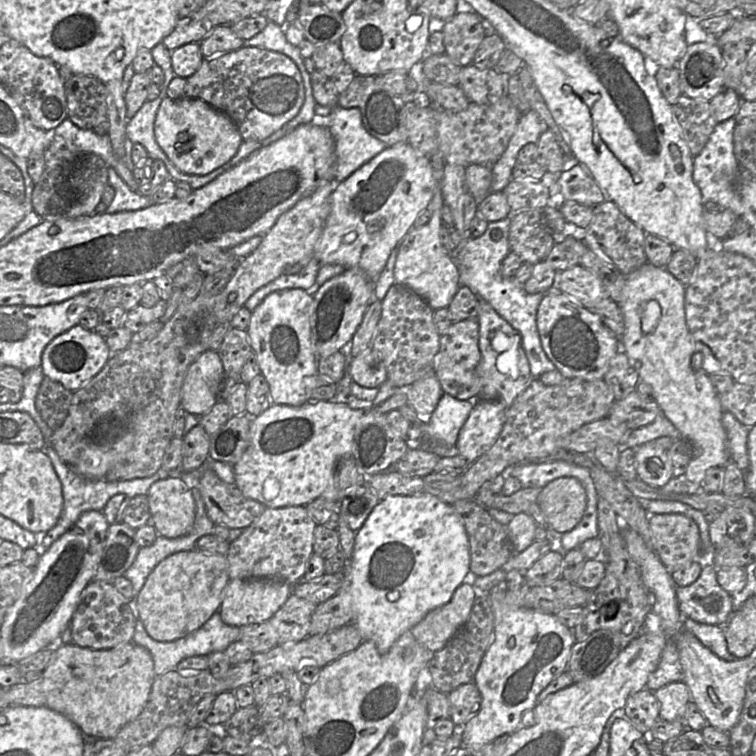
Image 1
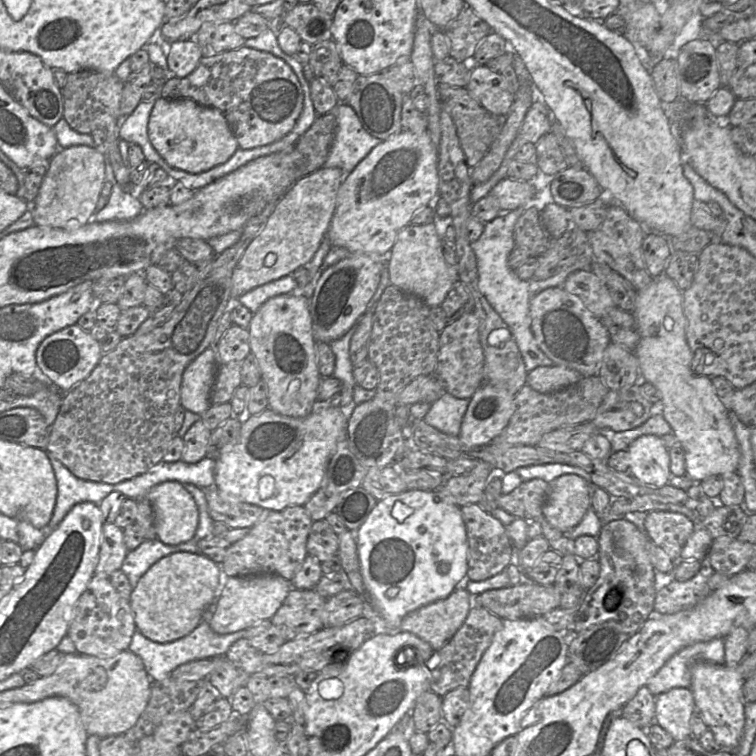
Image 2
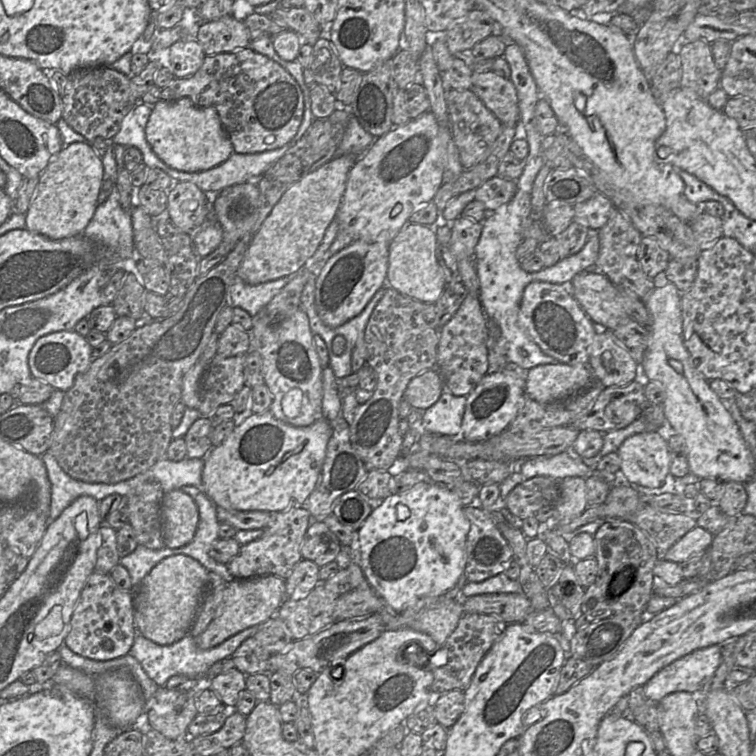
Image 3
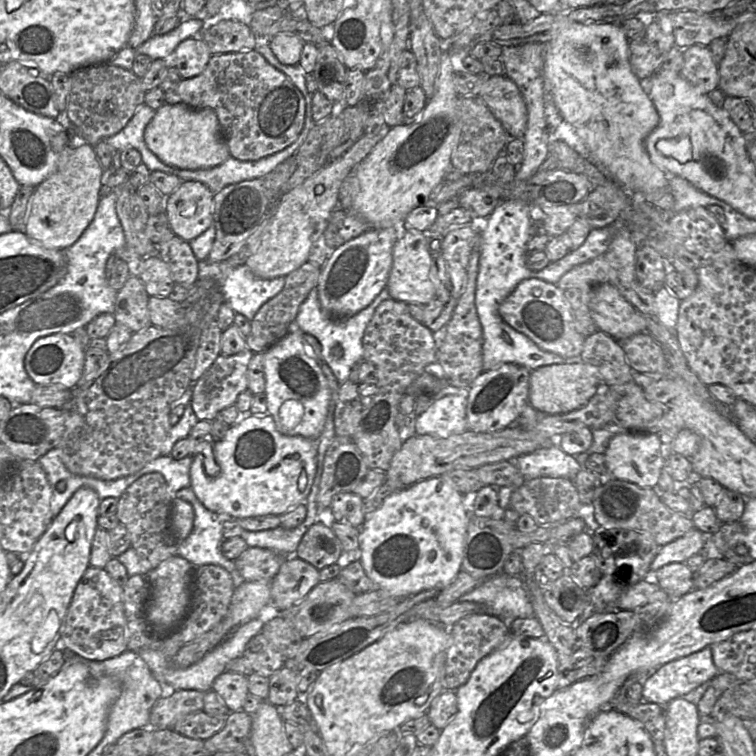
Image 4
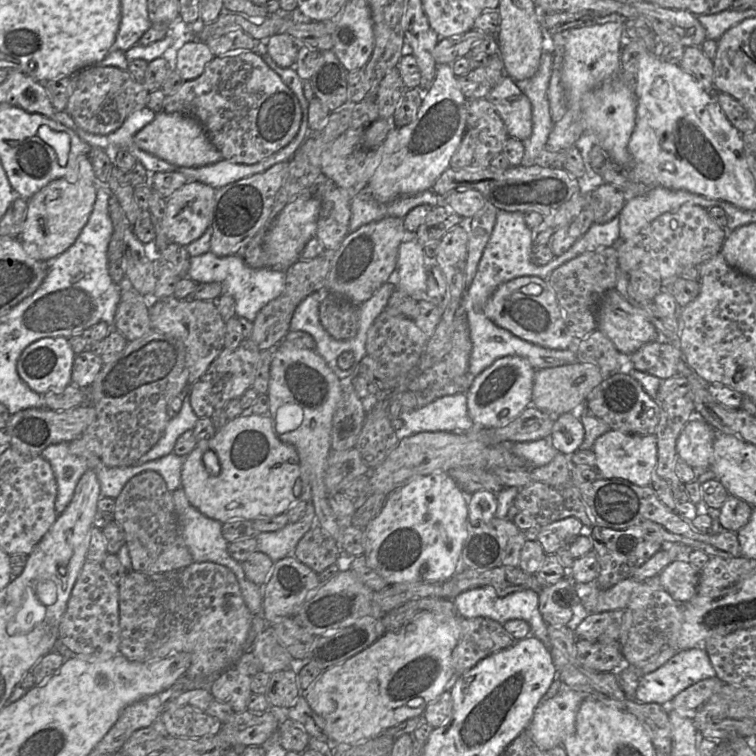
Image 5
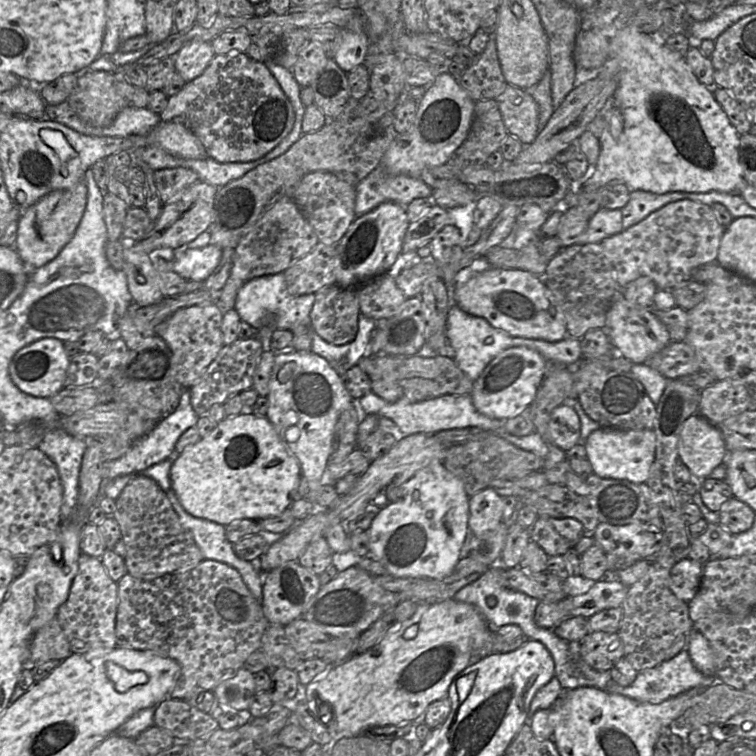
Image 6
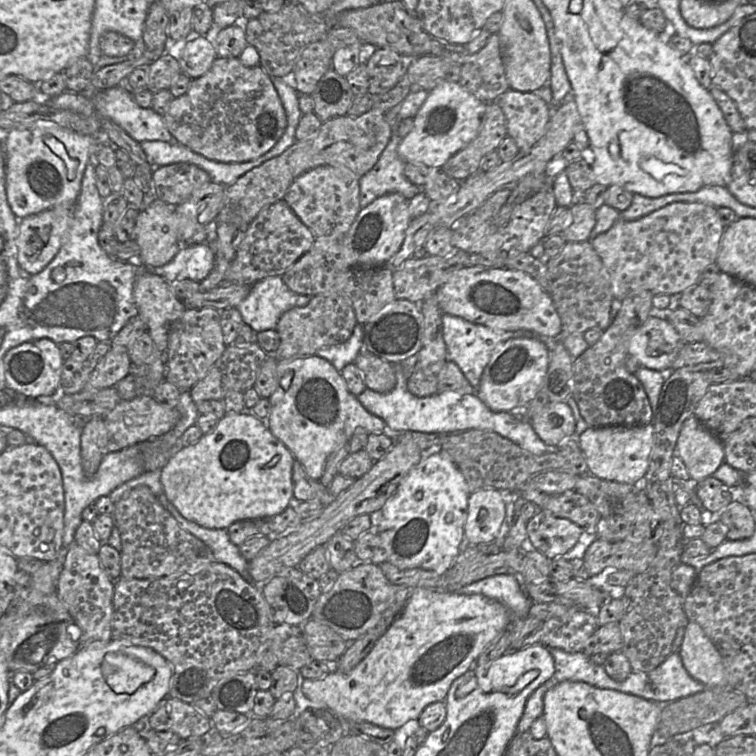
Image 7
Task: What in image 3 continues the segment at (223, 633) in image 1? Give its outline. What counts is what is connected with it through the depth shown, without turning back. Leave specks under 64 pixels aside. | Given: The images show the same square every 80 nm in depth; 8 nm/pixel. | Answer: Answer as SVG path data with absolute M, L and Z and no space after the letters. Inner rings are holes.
M252 626L244 629L221 644L207 650L200 649L196 644L196 637L189 633L173 644L159 645L137 633L136 630L134 643L128 654L131 654L141 664L146 674L159 687L165 686L168 679L175 675L182 675L189 679L207 678L207 672L210 667L222 659L231 657L243 641L256 633L257 628L258 626Z

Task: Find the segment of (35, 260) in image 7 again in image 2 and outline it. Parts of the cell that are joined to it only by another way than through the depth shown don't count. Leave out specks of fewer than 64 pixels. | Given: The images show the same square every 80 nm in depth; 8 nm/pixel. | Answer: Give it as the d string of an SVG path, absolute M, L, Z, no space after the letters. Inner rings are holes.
M77 145L59 149L49 160L38 194L30 204L34 225L75 229L94 221L105 182L105 156L96 148Z

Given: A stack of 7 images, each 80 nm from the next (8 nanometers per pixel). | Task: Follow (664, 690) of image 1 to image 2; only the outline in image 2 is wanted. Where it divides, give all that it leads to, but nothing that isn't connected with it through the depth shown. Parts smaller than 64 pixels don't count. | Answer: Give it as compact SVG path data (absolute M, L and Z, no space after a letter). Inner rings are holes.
M672 688L657 695L655 699L655 722L665 729L674 741L691 737L691 717L696 710L691 689Z

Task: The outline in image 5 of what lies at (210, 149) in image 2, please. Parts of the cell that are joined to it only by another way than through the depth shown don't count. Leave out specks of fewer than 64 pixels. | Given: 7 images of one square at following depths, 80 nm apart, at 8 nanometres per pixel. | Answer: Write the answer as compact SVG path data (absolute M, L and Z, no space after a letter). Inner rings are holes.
M156 113L154 120L135 134L134 143L143 151L179 168L206 166L222 159L202 124L196 118L181 113Z

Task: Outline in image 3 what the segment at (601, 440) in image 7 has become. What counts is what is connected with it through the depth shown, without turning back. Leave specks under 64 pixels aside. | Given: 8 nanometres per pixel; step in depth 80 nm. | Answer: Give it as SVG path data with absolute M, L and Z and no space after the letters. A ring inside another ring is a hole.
M666 430L642 432L628 437L618 448L622 481L647 488L660 488L670 469Z

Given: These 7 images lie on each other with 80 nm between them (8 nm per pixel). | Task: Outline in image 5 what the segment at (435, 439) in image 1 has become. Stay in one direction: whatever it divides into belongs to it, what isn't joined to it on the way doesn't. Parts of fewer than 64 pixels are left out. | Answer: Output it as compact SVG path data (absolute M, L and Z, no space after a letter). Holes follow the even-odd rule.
M457 393L434 400L422 408L404 410L400 414L411 433L420 432L466 432L475 423L468 414L467 395Z

